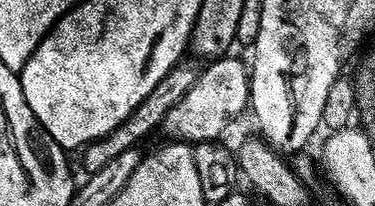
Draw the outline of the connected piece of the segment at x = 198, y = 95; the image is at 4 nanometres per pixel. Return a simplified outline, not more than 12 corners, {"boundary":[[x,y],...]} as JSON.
{"boundary":[[220,56],[165,114],[175,142],[219,140],[249,108],[246,63]]}

